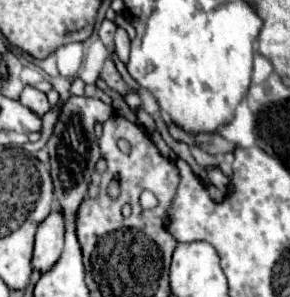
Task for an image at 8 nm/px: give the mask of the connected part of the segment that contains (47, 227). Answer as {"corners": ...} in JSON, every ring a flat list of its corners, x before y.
{"corners":[[54,209,40,225,36,231,36,245,34,245,34,257,32,257,32,267,38,269,40,273,48,271,52,263,60,259,62,245,64,245,64,213,62,209]]}

